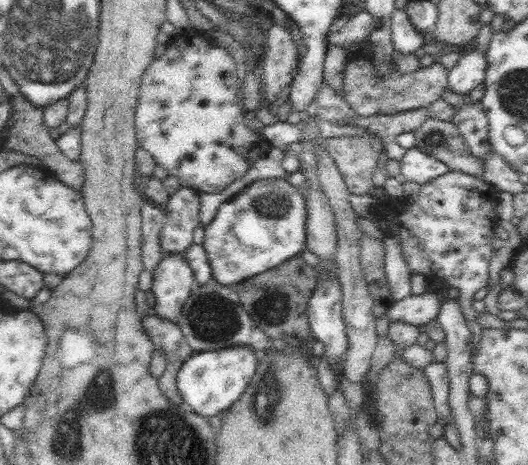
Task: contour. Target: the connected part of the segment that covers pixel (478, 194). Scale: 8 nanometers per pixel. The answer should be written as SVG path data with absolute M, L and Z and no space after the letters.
M447 171L422 184L415 201L407 203L406 198L388 200L387 197L379 197L373 212L375 222L386 223L385 234L393 235L402 242L407 266L412 273L439 276L441 283L459 289L458 302L472 334L472 367L484 329L478 321L480 314L473 307L473 295L487 286L489 280L489 260L495 253L491 239L499 222L495 213L499 193L482 177Z

